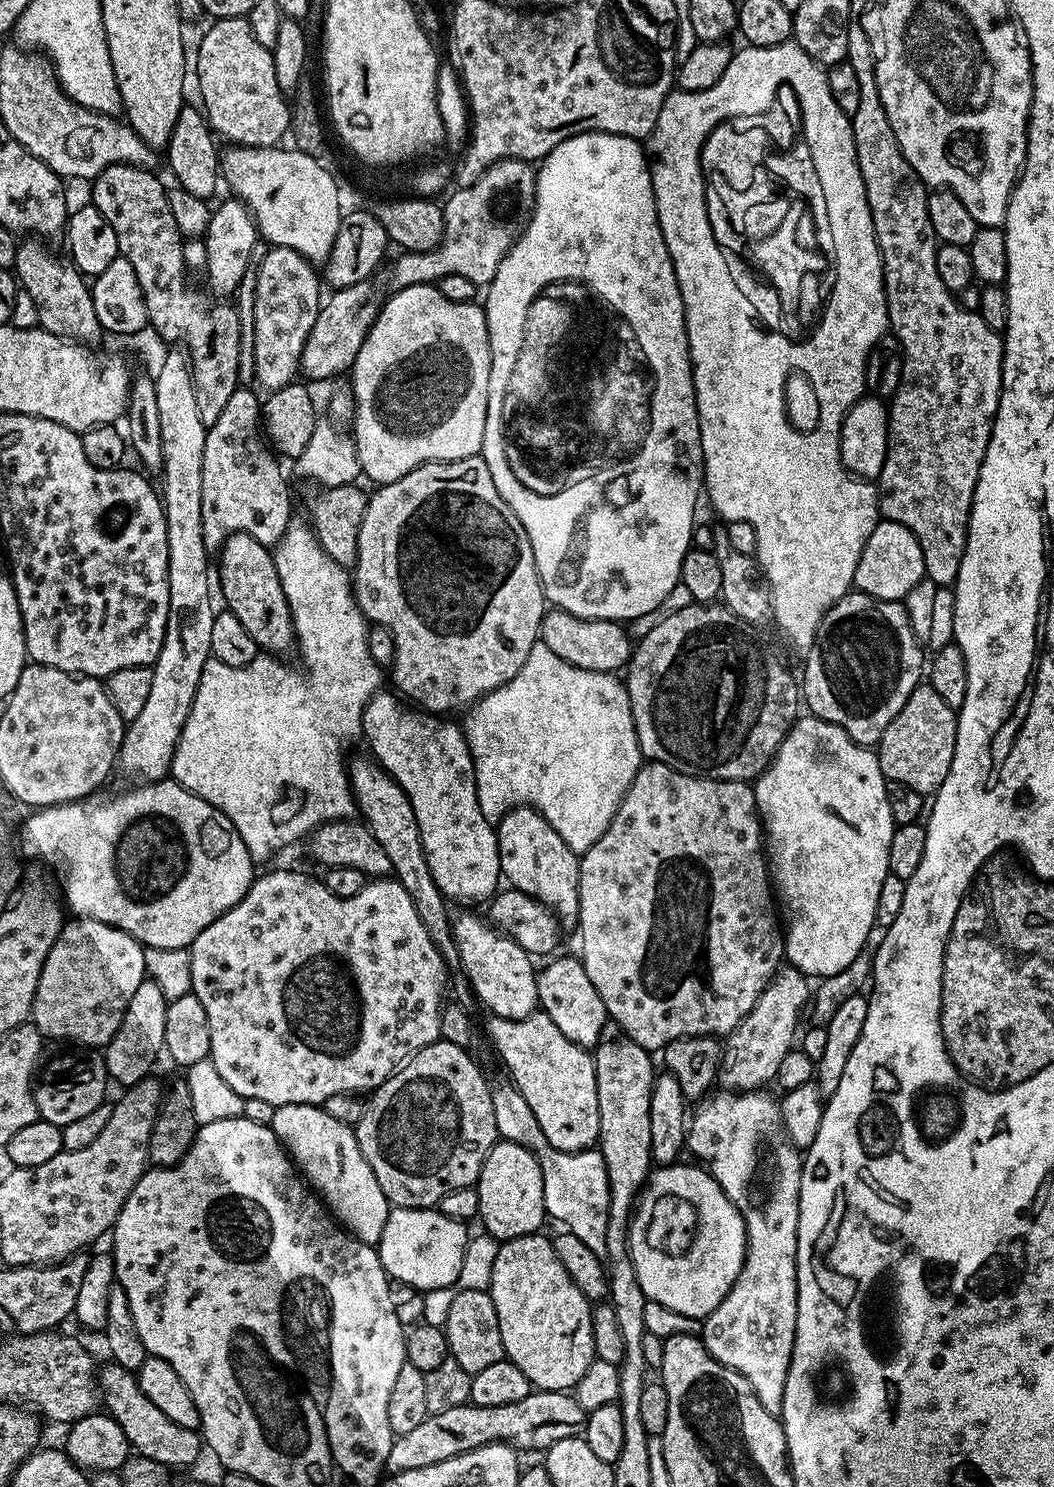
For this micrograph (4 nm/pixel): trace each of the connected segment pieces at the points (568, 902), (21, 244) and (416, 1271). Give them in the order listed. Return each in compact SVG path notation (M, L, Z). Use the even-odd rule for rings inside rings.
M532 808L510 809L498 821L495 829L503 879L519 892L524 892L535 900L541 900L551 908L565 929L575 929L580 919L580 856L572 852L570 846L566 846L566 842L558 838L558 830L554 830L554 826L550 826L550 822L546 822L546 818L542 818L542 814L538 814Z
M28 236L17 243L14 274L25 292L36 306L37 323L48 333L73 340L83 345L96 346L104 331L94 310L91 289L84 282L85 277L75 268L75 265L66 262L62 264L54 258L43 245L39 237Z
M393 1207L378 1243L380 1261L393 1281L417 1288L420 1294L436 1288L451 1288L462 1270L462 1258L470 1239L465 1225L446 1218L436 1208Z

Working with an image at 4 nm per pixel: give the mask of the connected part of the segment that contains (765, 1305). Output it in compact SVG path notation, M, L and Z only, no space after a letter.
M727 1090L717 1091L715 1094L709 1094L695 1105L696 1113L691 1113L690 1123L688 1125L688 1138L686 1141L687 1151L693 1152L697 1156L695 1159L699 1161L706 1171L715 1178L718 1186L722 1186L722 1190L726 1194L726 1198L730 1198L730 1202L742 1214L744 1219L744 1229L748 1235L748 1248L744 1252L744 1269L738 1274L738 1278L734 1282L734 1286L726 1294L726 1298L722 1298L722 1302L718 1302L718 1306L709 1314L703 1317L704 1332L702 1331L702 1339L706 1350L711 1354L713 1360L717 1360L722 1366L726 1366L730 1370L734 1370L738 1374L742 1374L742 1378L746 1378L746 1382L750 1382L750 1386L754 1390L757 1402L760 1403L761 1409L769 1412L771 1416L779 1417L782 1410L782 1402L786 1394L786 1374L790 1370L790 1358L792 1357L792 1347L794 1346L794 1338L796 1337L796 1319L798 1318L798 1290L796 1289L796 1255L798 1254L798 1210L800 1209L800 1169L802 1167L802 1152L792 1143L792 1139L788 1137L788 1132L784 1128L784 1119L780 1113L780 1105L777 1097L767 1096L767 1091L757 1090L755 1092L729 1092Z

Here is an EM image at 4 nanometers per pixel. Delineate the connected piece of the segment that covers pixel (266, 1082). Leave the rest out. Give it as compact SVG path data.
M268 872L265 876L257 875L249 886L247 894L234 907L226 910L214 922L210 922L210 926L206 926L206 930L202 930L202 934L198 934L198 938L194 938L194 942L190 945L189 958L190 978L192 979L191 992L196 995L198 1002L202 1002L202 1006L206 1010L206 1019L210 1022L210 1050L212 1051L210 1064L216 1067L213 1068L215 1075L226 1078L226 1083L233 1090L238 1090L238 1094L243 1096L245 1100L260 1098L275 1106L282 1104L315 1104L320 1106L323 1105L326 1098L330 1098L330 1094L342 1094L343 1092L364 1094L369 1090L379 1088L381 1084L388 1081L388 1077L418 1050L422 1050L426 1046L433 1044L436 1040L441 1039L440 1013L442 1001L440 1002L440 999L444 996L444 984L446 988L446 985L449 983L450 972L444 963L444 959L440 957L440 952L434 946L430 934L426 934L426 926L422 926L422 918L418 918L418 910L410 898L410 894L406 894L406 890L400 885L400 881L395 878L373 879L371 882L365 883L364 888L358 890L358 894L354 894L350 898L338 898L334 894L330 894L330 890L326 890L323 879L316 877L315 880L314 877L307 876L304 872Z

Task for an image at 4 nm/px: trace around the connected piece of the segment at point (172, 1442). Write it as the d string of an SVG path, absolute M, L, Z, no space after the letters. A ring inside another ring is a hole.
M108 1362L98 1372L98 1391L102 1397L102 1404L107 1415L122 1426L129 1445L139 1455L150 1458L154 1462L162 1462L169 1470L176 1468L188 1468L200 1460L200 1448L202 1452L202 1436L197 1429L178 1426L178 1422L170 1422L146 1394L142 1394L140 1383L129 1369Z

